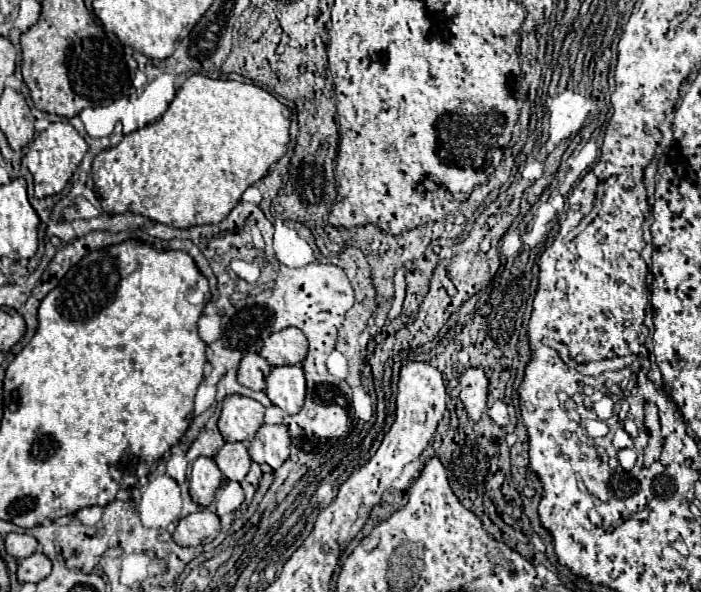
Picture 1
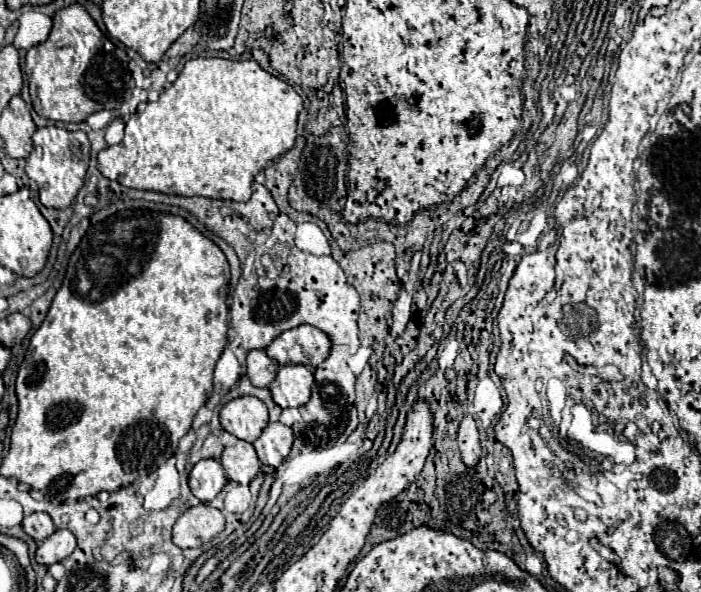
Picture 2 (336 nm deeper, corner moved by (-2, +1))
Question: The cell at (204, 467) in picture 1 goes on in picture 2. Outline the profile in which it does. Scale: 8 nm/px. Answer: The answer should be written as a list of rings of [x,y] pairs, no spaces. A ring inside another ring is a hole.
[[[212,458],[200,460],[190,472],[190,490],[202,502],[214,500],[226,482],[228,480],[222,464]]]

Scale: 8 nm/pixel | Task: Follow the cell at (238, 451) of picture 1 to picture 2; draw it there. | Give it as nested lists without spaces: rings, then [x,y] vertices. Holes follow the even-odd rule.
[[[238,440],[234,446],[224,448],[220,462],[222,462],[228,478],[238,484],[244,484],[244,486],[248,486],[252,482],[252,478],[258,474],[258,466],[260,466],[254,446],[244,440]]]

